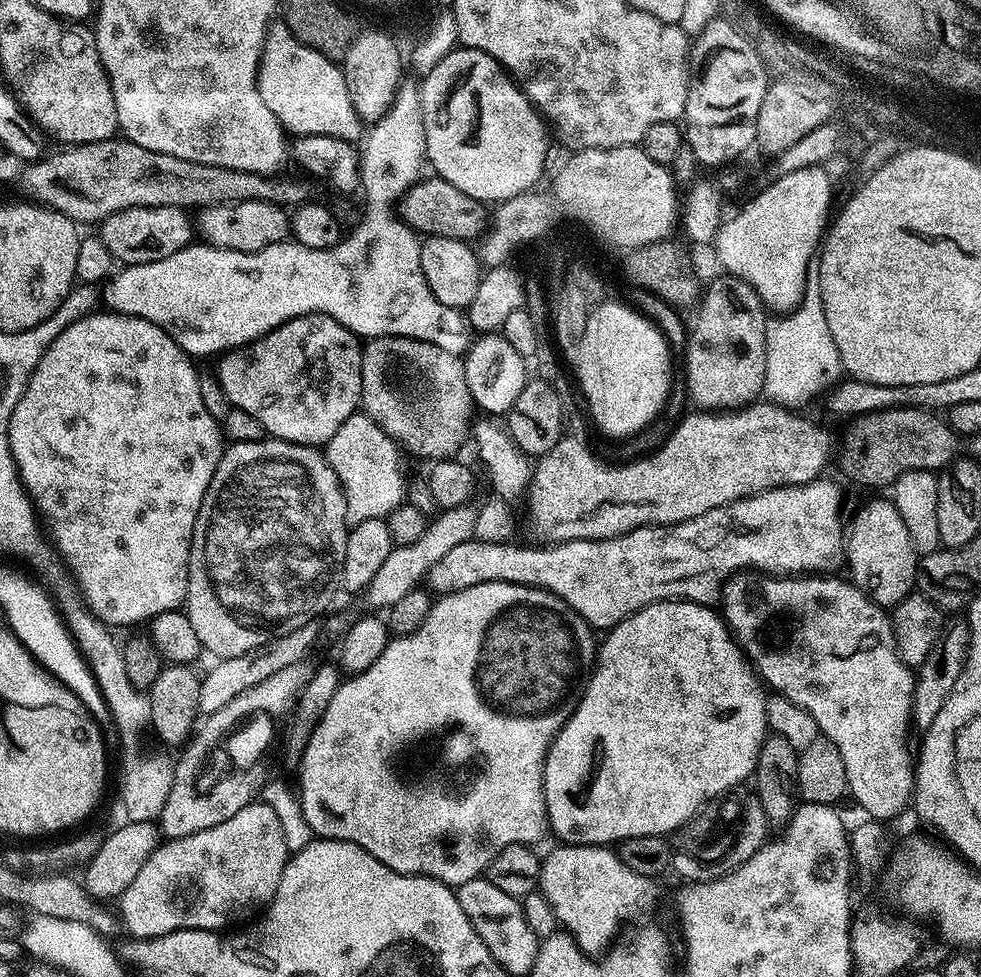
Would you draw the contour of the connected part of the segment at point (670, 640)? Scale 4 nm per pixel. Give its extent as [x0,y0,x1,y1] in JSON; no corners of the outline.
[544,600,769,846]

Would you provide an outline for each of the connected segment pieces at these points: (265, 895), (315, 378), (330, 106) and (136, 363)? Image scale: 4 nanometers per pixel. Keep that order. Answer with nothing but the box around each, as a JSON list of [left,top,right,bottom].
[[118,802,290,942],[214,312,363,446],[258,22,366,142],[8,310,226,626]]

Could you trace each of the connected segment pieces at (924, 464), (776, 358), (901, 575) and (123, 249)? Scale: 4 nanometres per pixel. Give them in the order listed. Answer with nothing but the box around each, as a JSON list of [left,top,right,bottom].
[[844,406,962,489],[764,267,841,406],[844,499,918,609],[98,206,194,266]]

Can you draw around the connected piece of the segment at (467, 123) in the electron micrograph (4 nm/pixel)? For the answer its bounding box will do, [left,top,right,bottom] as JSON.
[419,46,548,202]

